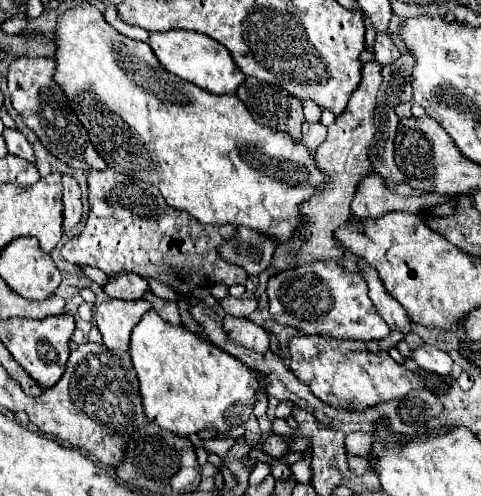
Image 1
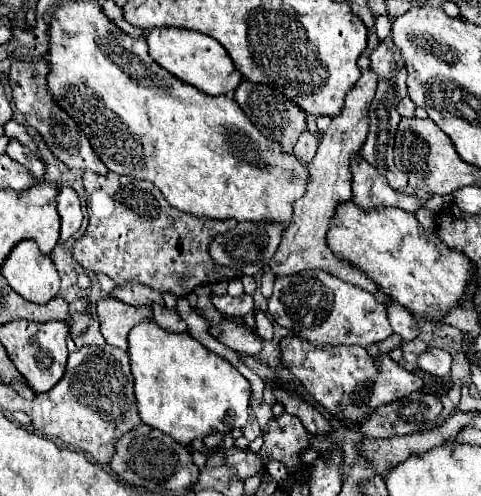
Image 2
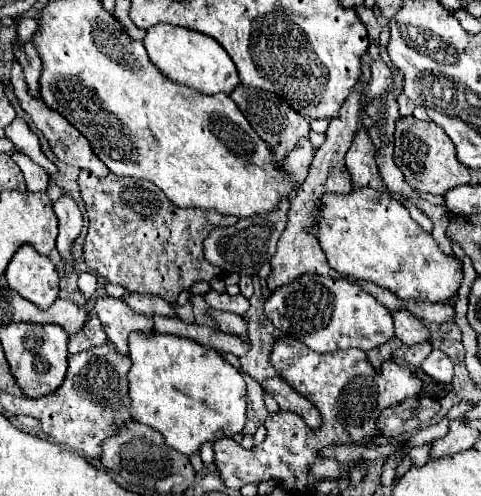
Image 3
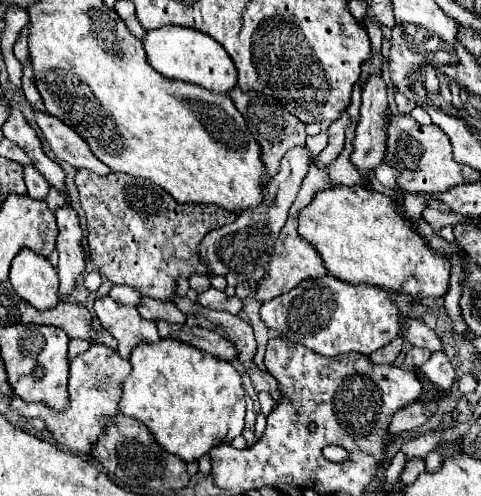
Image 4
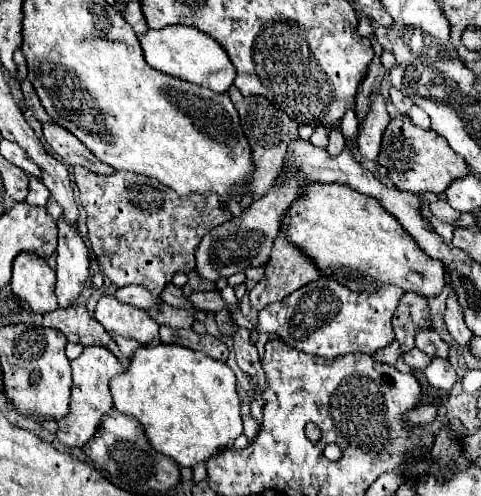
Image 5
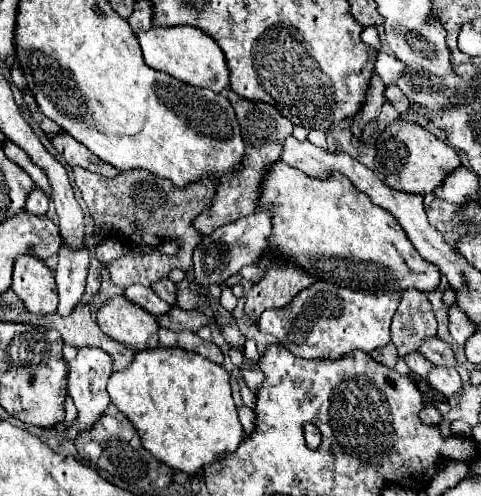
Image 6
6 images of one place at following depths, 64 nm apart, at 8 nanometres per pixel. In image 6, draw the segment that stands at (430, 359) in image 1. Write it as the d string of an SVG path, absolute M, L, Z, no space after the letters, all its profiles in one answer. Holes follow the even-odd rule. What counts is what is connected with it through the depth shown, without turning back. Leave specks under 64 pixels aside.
M434 366L432 372L428 372L428 382L432 388L442 392L444 396L454 396L462 388L462 380L454 368L440 368Z

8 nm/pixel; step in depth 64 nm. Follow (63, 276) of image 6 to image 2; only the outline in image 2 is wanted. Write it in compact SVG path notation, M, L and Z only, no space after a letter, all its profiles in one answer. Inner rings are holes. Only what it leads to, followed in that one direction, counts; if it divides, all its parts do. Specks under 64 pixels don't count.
M64 184L58 194L58 214L62 218L60 242L66 242L82 224L82 208L80 208L78 192L68 184Z

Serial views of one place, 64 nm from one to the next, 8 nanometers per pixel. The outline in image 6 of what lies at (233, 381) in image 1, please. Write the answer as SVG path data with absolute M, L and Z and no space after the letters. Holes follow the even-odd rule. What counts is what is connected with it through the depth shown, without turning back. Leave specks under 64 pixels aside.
M182 348L140 350L134 362L108 378L112 404L130 418L154 458L188 474L234 452L244 436L224 366Z

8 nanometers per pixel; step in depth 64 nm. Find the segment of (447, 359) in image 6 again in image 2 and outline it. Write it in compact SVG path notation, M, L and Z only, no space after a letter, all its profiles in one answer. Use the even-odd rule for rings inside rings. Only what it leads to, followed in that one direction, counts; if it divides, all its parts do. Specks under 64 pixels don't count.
M388 300L384 306L386 306L386 312L388 312L388 320L390 320L392 330L396 334L400 334L404 342L418 336L418 324L416 324L414 316L404 306L396 304L394 300Z

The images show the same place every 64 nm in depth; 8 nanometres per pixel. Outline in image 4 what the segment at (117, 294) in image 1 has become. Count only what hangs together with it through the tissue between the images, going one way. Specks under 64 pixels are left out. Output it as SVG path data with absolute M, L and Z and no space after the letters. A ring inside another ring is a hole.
M142 298L140 304L136 306L140 316L148 320L168 320L172 324L180 324L186 320L186 314L182 314L174 302L162 302L162 300L152 300L152 298Z

